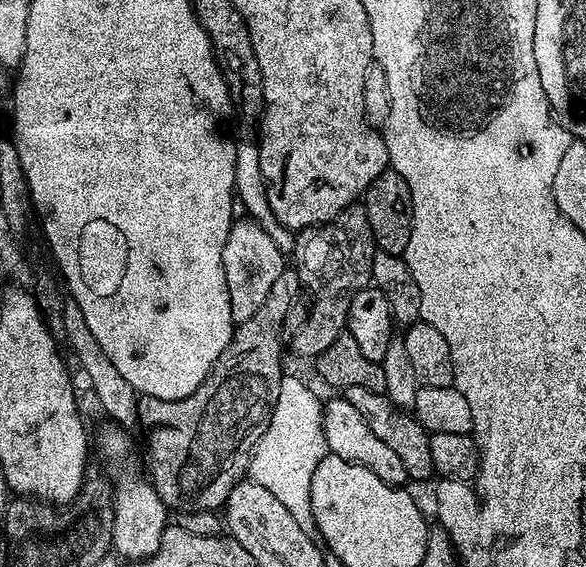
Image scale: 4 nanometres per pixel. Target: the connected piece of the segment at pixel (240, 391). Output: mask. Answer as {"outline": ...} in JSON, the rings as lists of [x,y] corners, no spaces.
{"outline":[[[285,267],[282,274],[270,286],[270,294],[258,306],[255,314],[250,314],[246,322],[236,324],[232,341],[222,350],[216,365],[210,374],[190,394],[181,400],[163,400],[153,396],[140,396],[136,401],[136,419],[139,427],[148,431],[148,460],[146,475],[156,487],[156,493],[173,513],[181,514],[194,511],[216,512],[223,509],[228,495],[237,483],[245,479],[248,463],[252,460],[252,451],[258,446],[274,406],[278,402],[278,390],[282,379],[280,372],[280,335],[284,332],[284,323],[296,304],[296,295],[301,295],[302,285],[295,267]]]}

